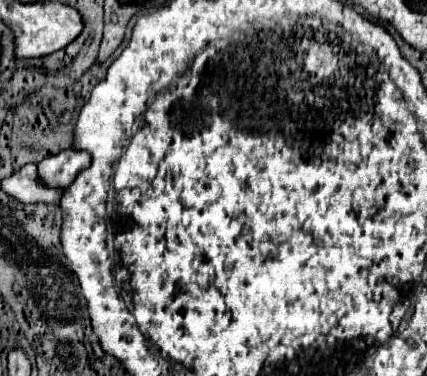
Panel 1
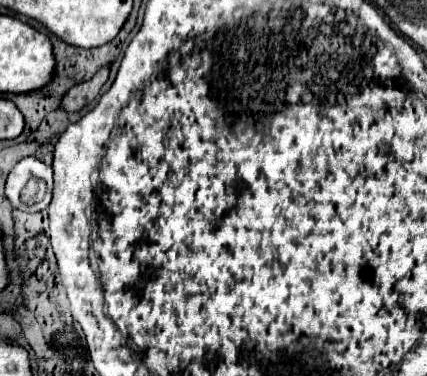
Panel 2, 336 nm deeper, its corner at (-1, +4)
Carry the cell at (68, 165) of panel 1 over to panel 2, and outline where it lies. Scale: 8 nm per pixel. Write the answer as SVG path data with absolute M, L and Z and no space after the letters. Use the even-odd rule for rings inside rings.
M24 157L22 161L16 163L16 167L10 171L6 179L6 197L14 209L20 209L26 213L36 213L46 209L52 197L52 167L36 157ZM32 179L40 179L46 183L46 195L42 201L28 205L22 201L22 191L28 187Z

